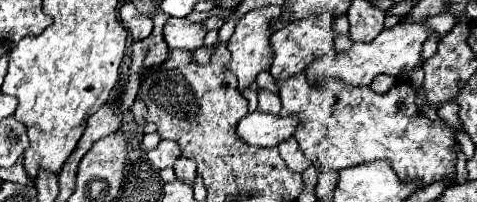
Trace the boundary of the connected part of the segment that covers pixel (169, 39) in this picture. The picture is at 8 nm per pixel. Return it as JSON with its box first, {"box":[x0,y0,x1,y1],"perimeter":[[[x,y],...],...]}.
{"box":[164,17,206,51],"perimeter":[[[168,17],[168,23],[164,25],[164,41],[172,49],[186,49],[192,51],[196,47],[202,47],[206,31],[200,23],[190,23],[186,19]]]}

